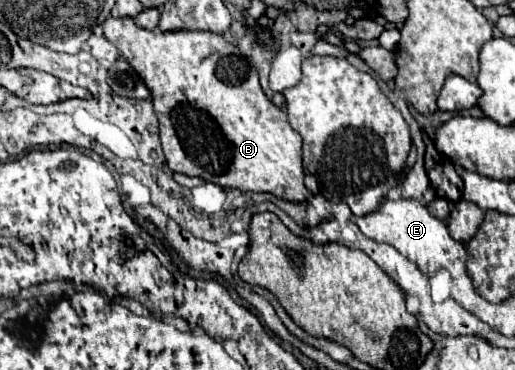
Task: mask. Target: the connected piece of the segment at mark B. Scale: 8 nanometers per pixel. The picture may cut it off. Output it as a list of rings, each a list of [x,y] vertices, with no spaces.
[[[108,18],[104,24],[102,24],[102,30],[104,30],[104,36],[106,38],[110,38],[110,42],[114,42],[118,48],[120,48],[120,52],[122,52],[122,56],[130,62],[130,66],[134,66],[134,70],[142,76],[142,80],[146,82],[146,86],[150,88],[150,92],[152,92],[152,102],[154,102],[154,112],[156,112],[156,116],[158,116],[158,122],[160,122],[160,140],[162,140],[162,150],[164,150],[164,156],[166,156],[166,164],[168,164],[168,168],[170,170],[174,170],[174,172],[184,172],[184,174],[188,174],[188,176],[198,176],[198,178],[202,178],[202,180],[206,180],[206,182],[214,182],[214,184],[218,184],[218,186],[222,186],[222,188],[238,188],[238,190],[252,190],[252,192],[272,192],[272,194],[276,194],[278,198],[284,198],[284,200],[296,200],[296,202],[300,202],[300,200],[306,200],[308,196],[310,196],[310,192],[308,192],[308,188],[304,186],[304,172],[302,172],[302,138],[300,138],[300,134],[288,124],[288,118],[286,118],[286,112],[282,110],[282,108],[278,108],[276,104],[272,104],[270,100],[268,100],[268,96],[262,92],[262,88],[260,88],[260,82],[258,82],[258,72],[254,70],[254,66],[252,66],[252,70],[250,70],[250,62],[248,62],[248,58],[240,52],[240,48],[236,46],[236,44],[232,44],[232,42],[228,42],[228,40],[224,40],[224,36],[222,34],[214,34],[214,32],[190,32],[190,30],[180,30],[180,32],[162,32],[162,30],[144,30],[144,28],[138,28],[136,24],[134,24],[134,20],[132,18]]]

